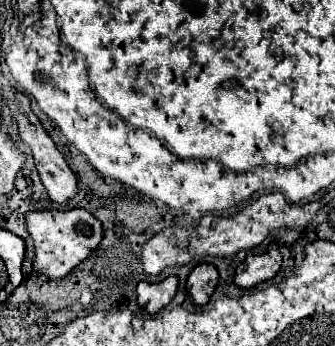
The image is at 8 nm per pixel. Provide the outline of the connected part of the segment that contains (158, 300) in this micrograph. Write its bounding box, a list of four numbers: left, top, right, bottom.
[136,277,178,315]

